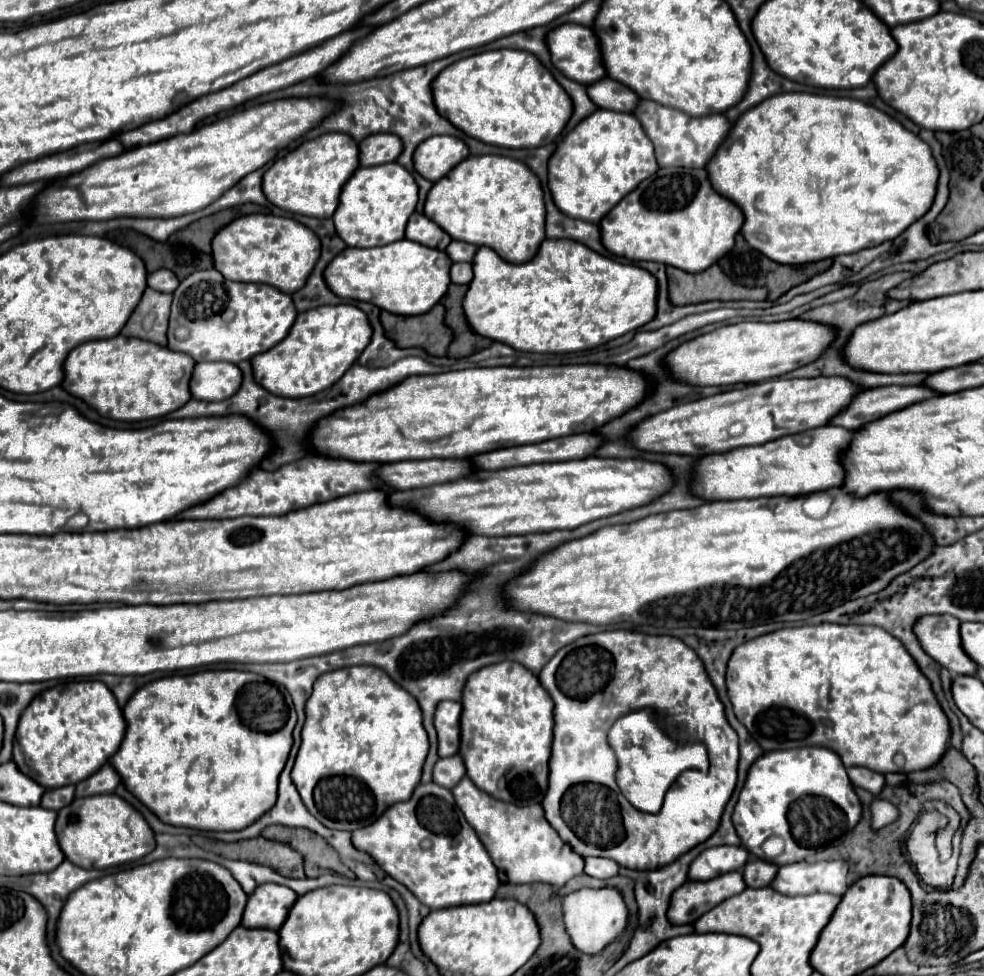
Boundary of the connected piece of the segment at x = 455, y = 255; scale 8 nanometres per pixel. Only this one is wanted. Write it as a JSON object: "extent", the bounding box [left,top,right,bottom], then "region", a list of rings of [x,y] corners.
{"extent":[447,241,477,261],"region":[[[451,241],[449,249],[447,249],[447,255],[453,261],[473,261],[475,253],[477,253],[477,247],[471,243],[465,243],[465,241]]]}

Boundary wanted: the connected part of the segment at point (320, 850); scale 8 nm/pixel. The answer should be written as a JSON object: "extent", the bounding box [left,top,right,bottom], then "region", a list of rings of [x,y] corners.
{"extent":[261,825,355,879],"region":[[[271,825],[261,835],[267,839],[287,843],[295,851],[299,851],[305,857],[305,873],[307,875],[313,875],[319,869],[329,869],[329,871],[335,871],[349,879],[355,879],[355,873],[349,867],[341,865],[337,851],[333,847],[329,847],[323,837],[311,835],[307,829],[289,829],[283,825]]]}

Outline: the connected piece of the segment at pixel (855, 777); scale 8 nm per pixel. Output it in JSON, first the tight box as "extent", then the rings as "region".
{"extent":[847,767,885,795],"region":[[[849,767],[847,775],[855,787],[861,787],[873,795],[879,795],[881,789],[885,787],[885,777],[877,771],[865,769],[865,767]]]}

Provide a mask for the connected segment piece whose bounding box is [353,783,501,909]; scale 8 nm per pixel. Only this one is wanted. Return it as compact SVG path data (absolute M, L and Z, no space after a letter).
M437 783L419 785L409 801L391 805L373 825L357 829L357 833L353 833L353 845L365 853L373 853L373 859L385 873L403 883L423 905L431 909L445 909L465 903L485 903L495 897L501 885L497 867L493 865L487 849L483 849L483 843L479 841L471 825L465 821L461 809L455 805L451 791Z

